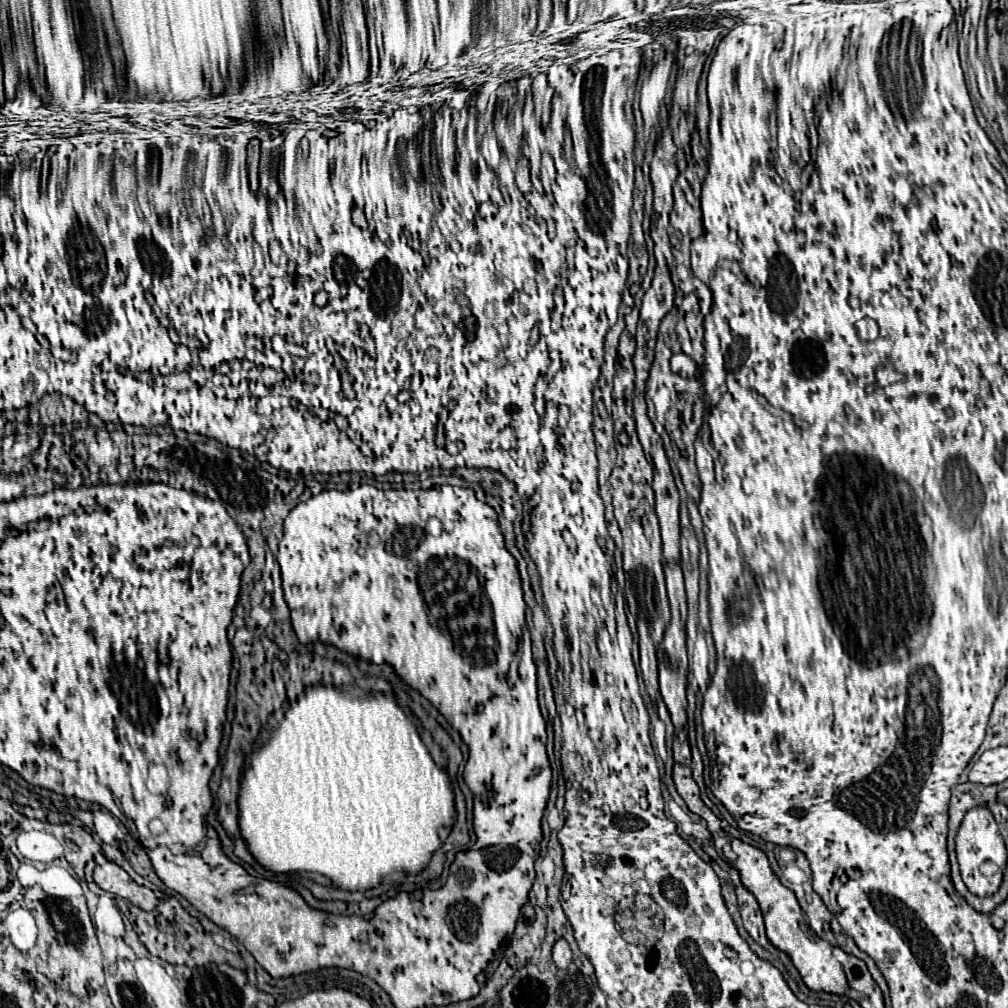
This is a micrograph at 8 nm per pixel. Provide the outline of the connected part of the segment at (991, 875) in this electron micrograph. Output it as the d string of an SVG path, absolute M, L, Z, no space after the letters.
M985 805L967 811L959 827L959 833L955 837L955 843L957 843L957 859L961 867L961 877L965 885L969 887L969 891L977 897L993 895L1003 881L1003 871L1007 865L1007 849L1005 849L1003 837L999 835L993 815L989 813Z

